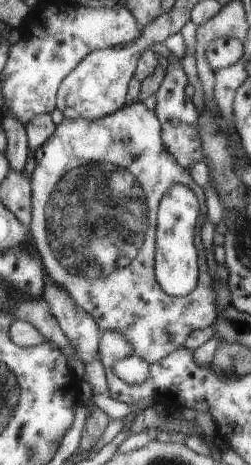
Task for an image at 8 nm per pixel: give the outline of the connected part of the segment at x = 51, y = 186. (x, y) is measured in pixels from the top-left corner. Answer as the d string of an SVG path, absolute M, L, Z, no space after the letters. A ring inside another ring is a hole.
M138 101L127 106L123 105L111 114L104 115L104 117L92 121L82 118L62 118L60 123L55 125L54 131L47 137L47 140L33 152L30 152L35 161L34 169L29 173L31 183L31 220L27 228L29 229L31 241L41 257L44 273L52 280L52 283L57 284L58 287L61 287L68 294L74 305L77 305L81 310L92 316L100 331L118 330L129 341L129 344L132 344L132 354L136 354L151 364L162 359L171 351L182 347L184 340L192 331L212 325L218 313L215 309L215 295L211 288L211 279L208 273L206 273L205 249L200 242L200 227L206 217L204 189L194 183L188 174L188 170L181 168L164 149L160 137L160 122L152 110L144 108L144 105ZM174 184L186 186L188 189L191 189L199 205L194 234L196 267L198 270L197 284L196 287L192 288L192 291L179 297L165 294L153 276L154 233L155 225L157 224L157 207L164 192Z

